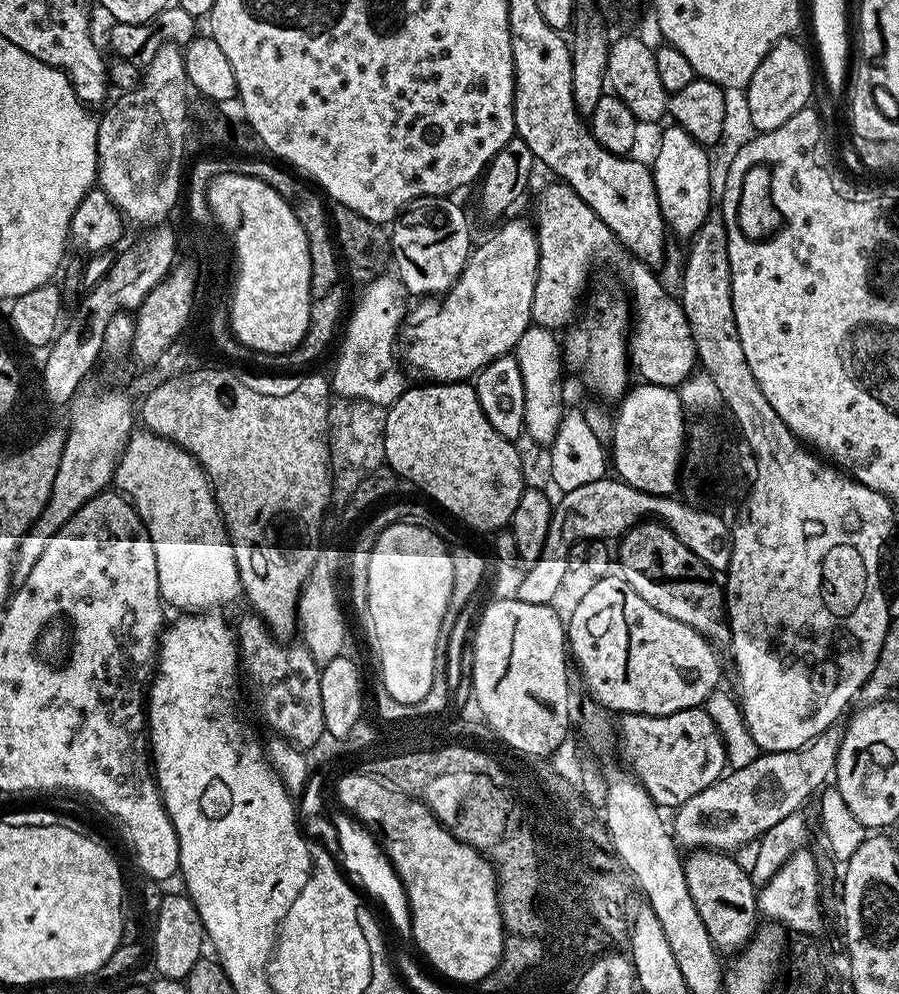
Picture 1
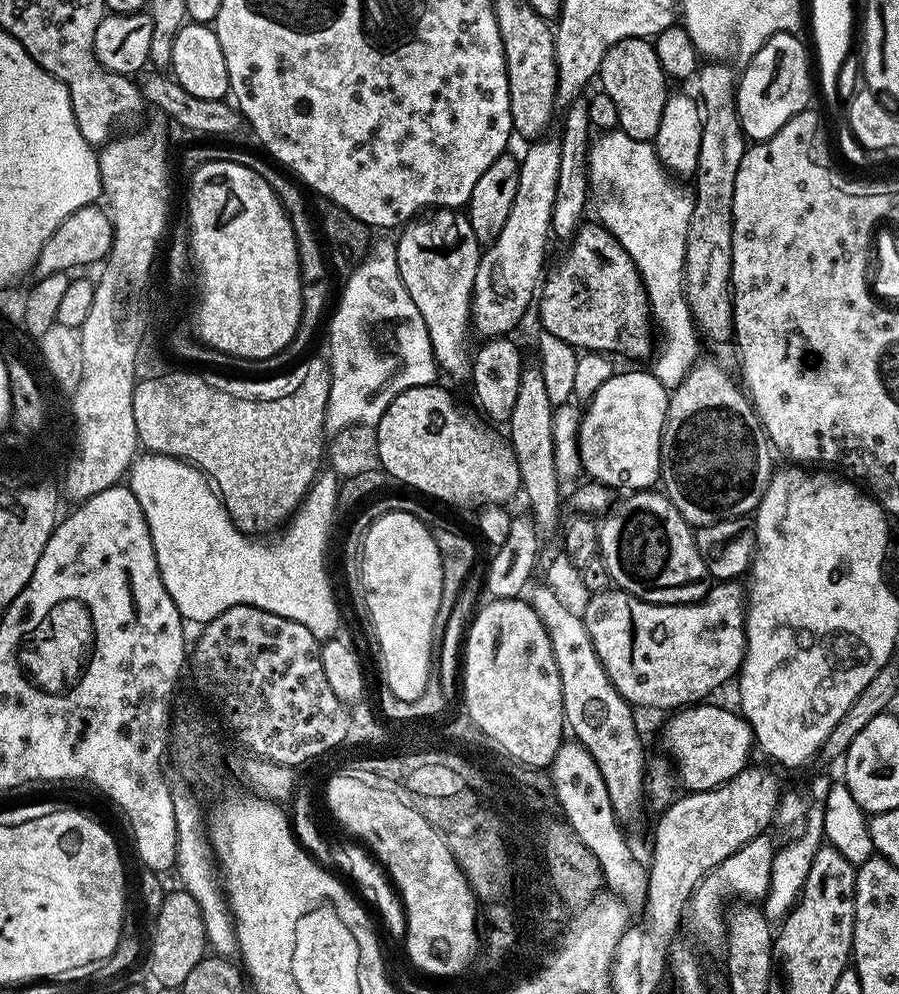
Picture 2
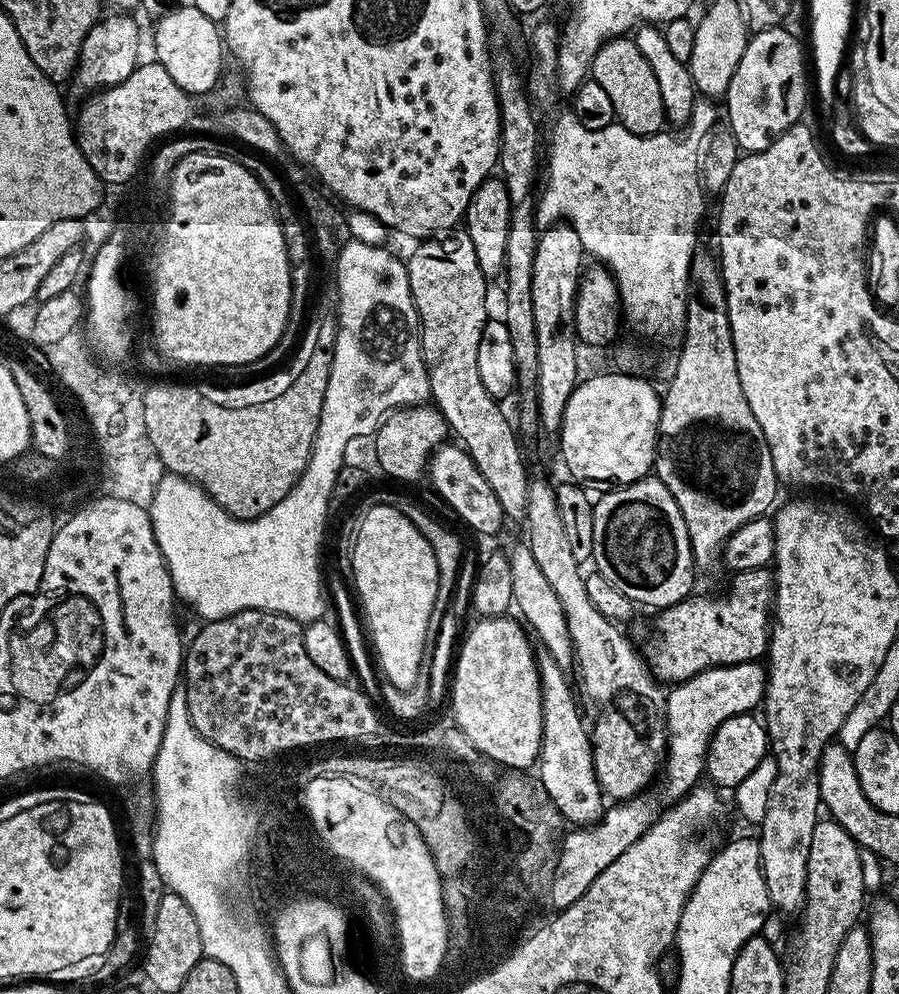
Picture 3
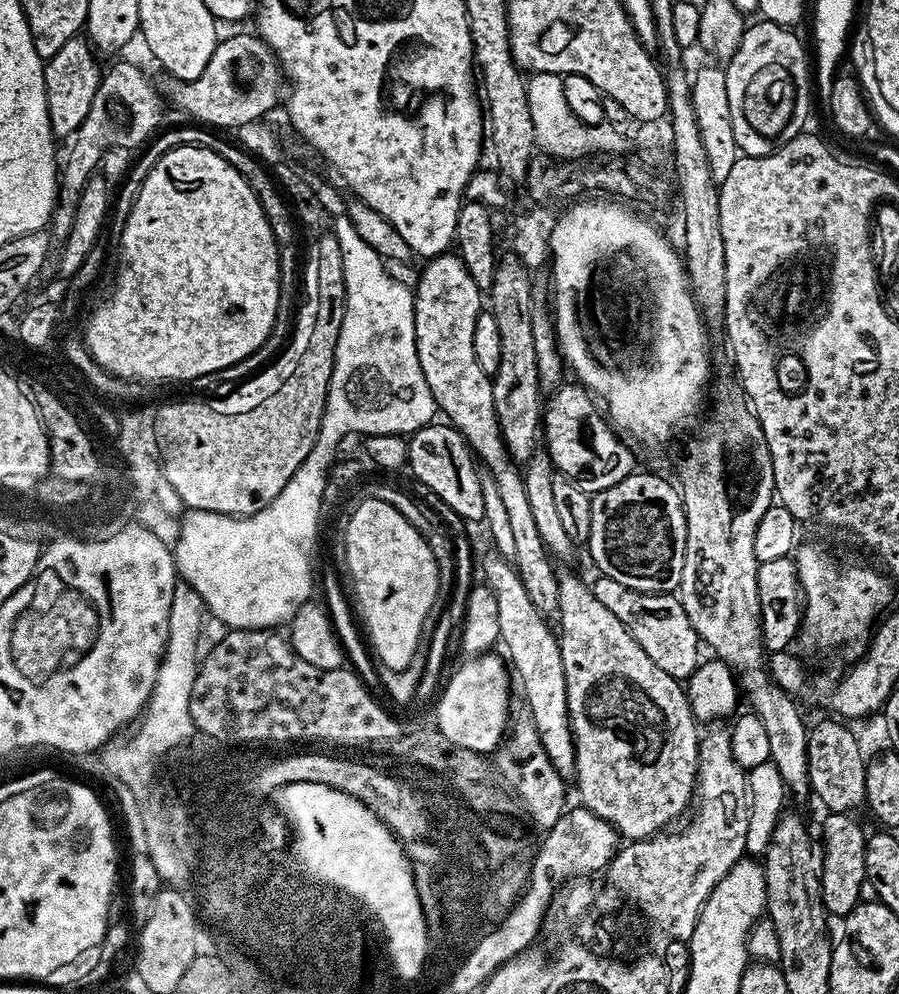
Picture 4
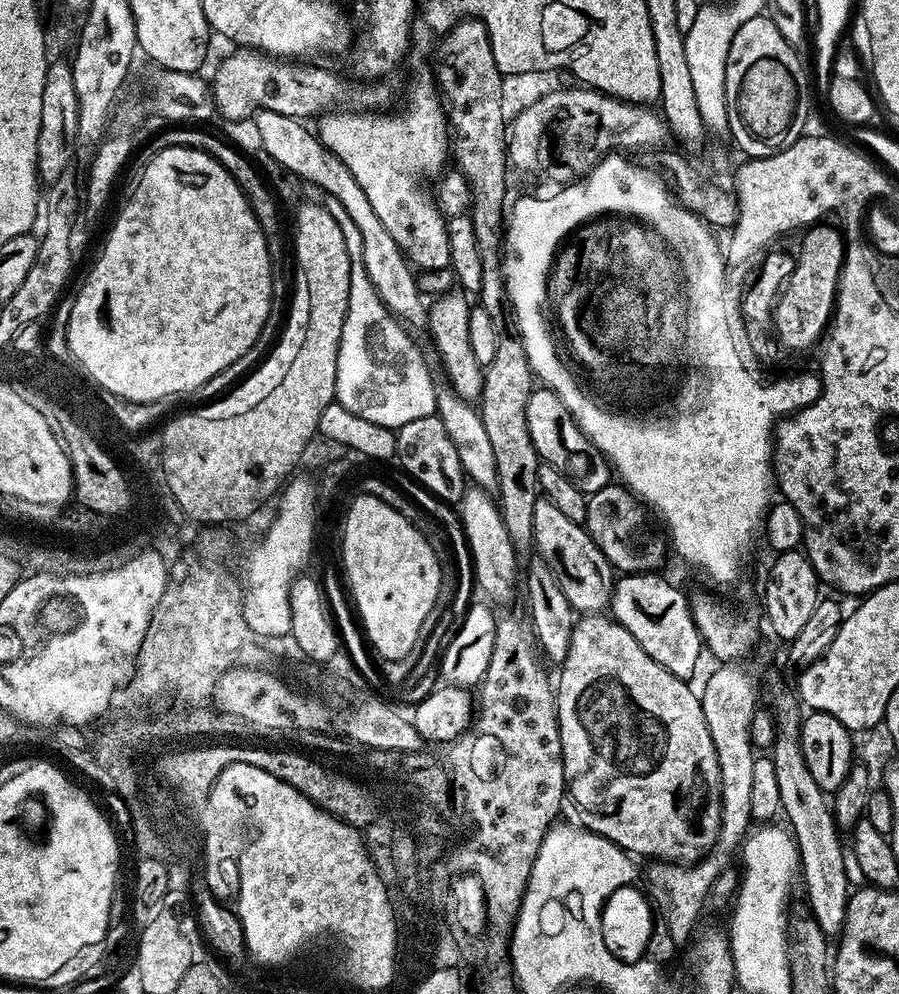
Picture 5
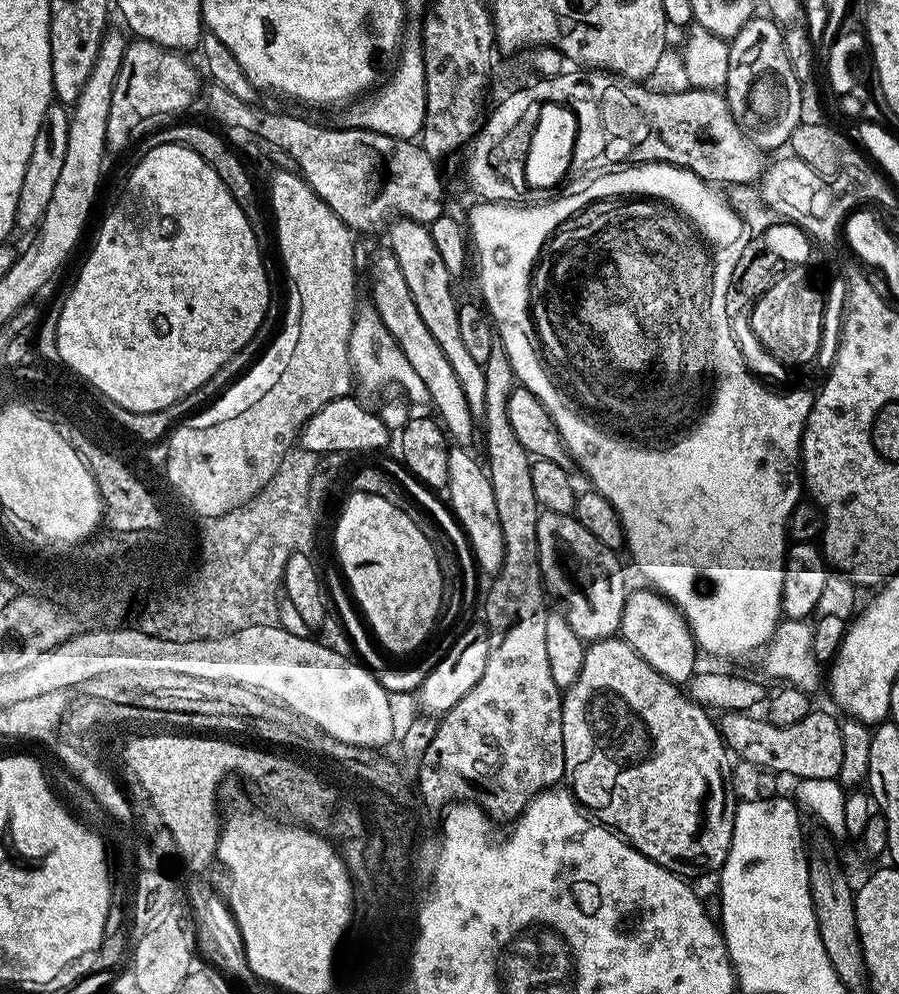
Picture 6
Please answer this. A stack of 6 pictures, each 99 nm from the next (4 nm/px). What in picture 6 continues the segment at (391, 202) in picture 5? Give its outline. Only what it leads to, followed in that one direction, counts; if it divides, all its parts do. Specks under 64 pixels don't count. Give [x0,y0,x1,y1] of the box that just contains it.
[387,218,486,417]

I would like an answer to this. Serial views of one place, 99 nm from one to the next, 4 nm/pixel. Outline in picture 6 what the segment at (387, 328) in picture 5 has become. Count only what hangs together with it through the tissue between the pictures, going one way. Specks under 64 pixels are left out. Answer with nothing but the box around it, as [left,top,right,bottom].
[350,306,428,405]

